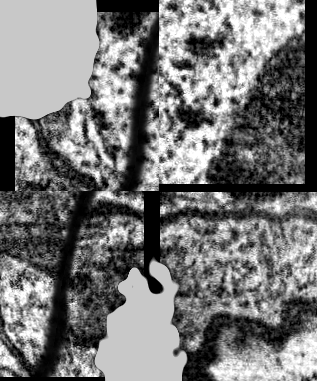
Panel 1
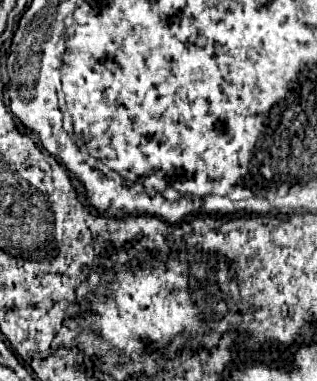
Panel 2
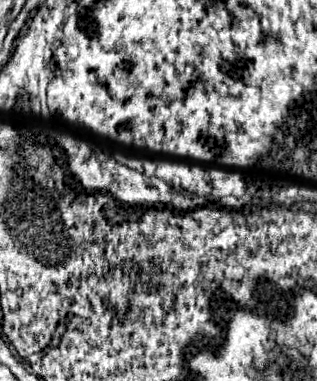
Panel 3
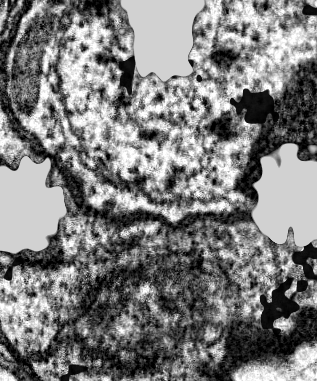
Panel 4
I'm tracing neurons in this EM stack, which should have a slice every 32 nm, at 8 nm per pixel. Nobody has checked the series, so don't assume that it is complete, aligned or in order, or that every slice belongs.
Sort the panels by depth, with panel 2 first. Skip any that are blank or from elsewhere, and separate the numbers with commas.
2, 4, 1, 3

